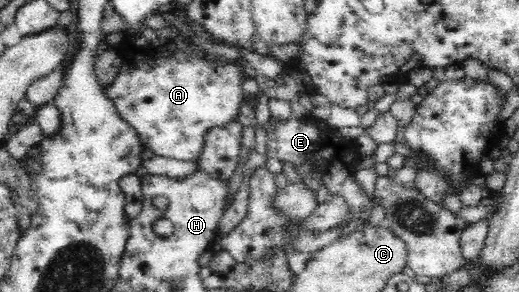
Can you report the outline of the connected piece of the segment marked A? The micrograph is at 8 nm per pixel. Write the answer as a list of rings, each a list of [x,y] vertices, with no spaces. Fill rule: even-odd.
[[[170,24],[170,27],[163,27],[161,29],[152,29],[152,28],[144,28],[136,38],[131,38],[131,36],[127,36],[127,38],[123,38],[118,45],[113,48],[120,53],[122,56],[122,66],[116,79],[113,81],[113,84],[110,87],[103,87],[103,92],[106,93],[116,106],[118,114],[123,120],[126,120],[128,124],[138,132],[141,144],[143,145],[144,150],[150,150],[156,156],[164,156],[166,158],[174,158],[175,160],[182,161],[194,161],[198,160],[198,156],[202,154],[202,148],[204,146],[204,136],[206,136],[206,132],[210,130],[210,128],[214,128],[217,126],[222,126],[226,124],[230,124],[230,122],[236,122],[238,120],[238,110],[240,110],[240,106],[242,106],[242,102],[244,102],[244,91],[242,91],[242,82],[244,82],[244,72],[249,71],[244,66],[240,65],[237,61],[227,60],[222,63],[218,63],[218,61],[212,61],[212,59],[207,59],[205,57],[206,51],[204,49],[195,49],[194,45],[186,39],[186,37],[182,37],[180,33],[177,31],[176,27]]]

